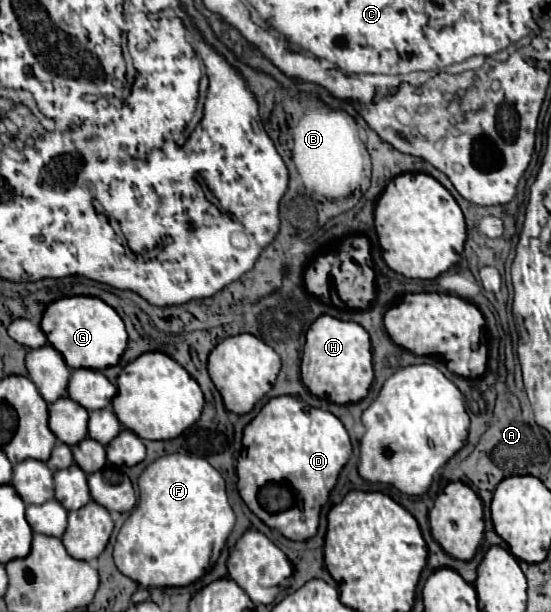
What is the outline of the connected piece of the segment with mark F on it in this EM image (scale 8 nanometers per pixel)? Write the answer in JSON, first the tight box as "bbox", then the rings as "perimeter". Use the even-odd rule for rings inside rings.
{"bbox":[113,454,231,586],"perimeter":[[[185,454],[161,456],[149,464],[139,476],[139,504],[119,530],[113,558],[119,572],[129,576],[141,586],[189,586],[199,580],[213,564],[211,550],[215,550],[215,538],[227,538],[231,534],[231,506],[225,494],[225,480],[203,458]]]}

